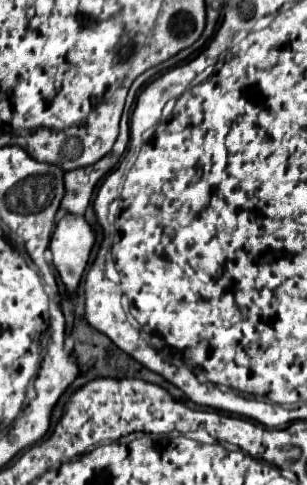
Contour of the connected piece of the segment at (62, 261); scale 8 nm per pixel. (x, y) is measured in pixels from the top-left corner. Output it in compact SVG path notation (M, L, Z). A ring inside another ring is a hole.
M65 214L57 222L49 248L53 252L53 264L61 276L69 298L75 298L77 294L93 244L95 234L83 216Z

